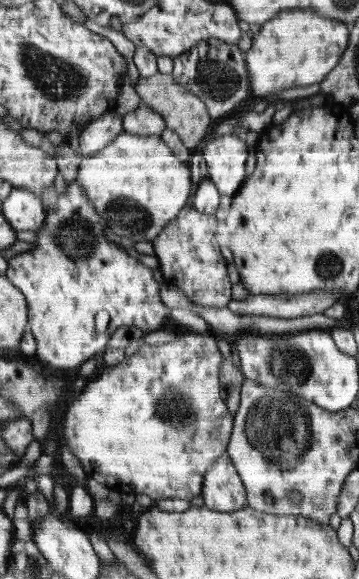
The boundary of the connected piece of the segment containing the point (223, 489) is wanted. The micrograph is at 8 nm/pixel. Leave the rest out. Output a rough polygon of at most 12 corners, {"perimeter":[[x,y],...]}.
{"perimeter":[[227,453],[205,474],[210,510],[248,506],[245,483]]}

